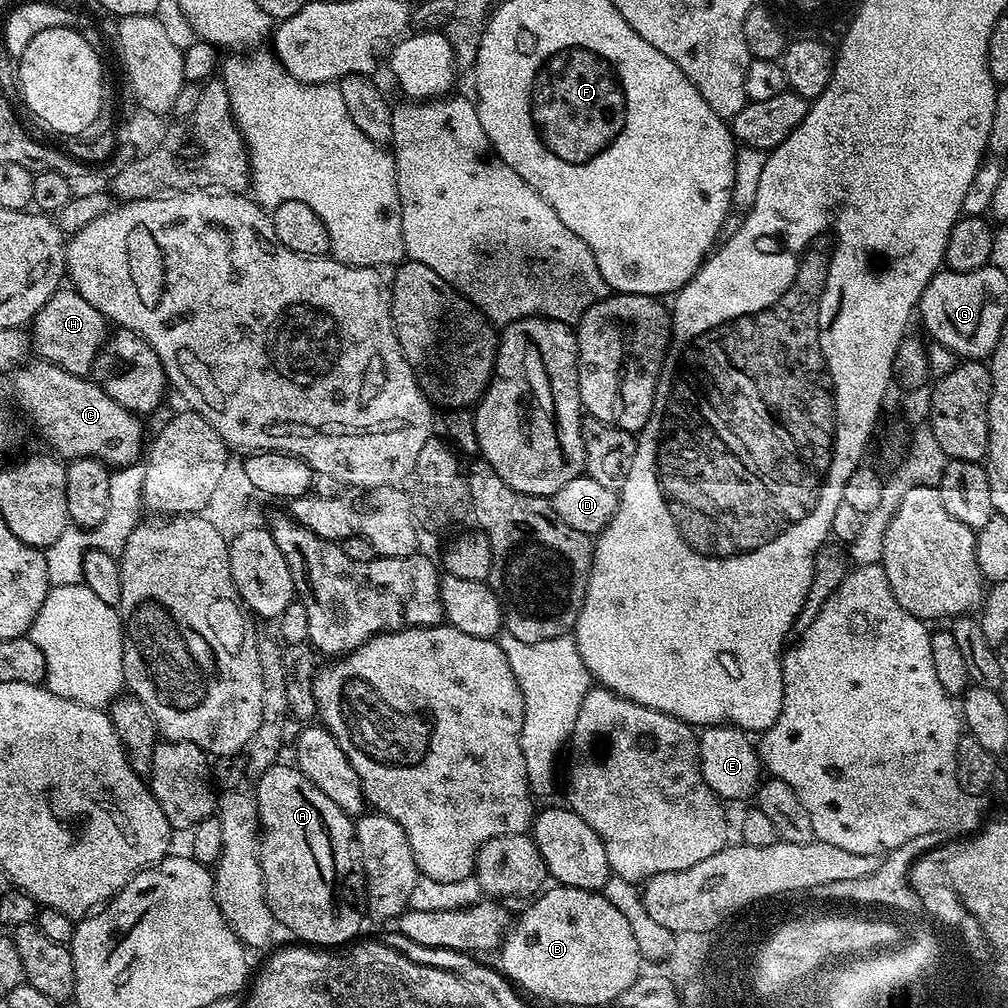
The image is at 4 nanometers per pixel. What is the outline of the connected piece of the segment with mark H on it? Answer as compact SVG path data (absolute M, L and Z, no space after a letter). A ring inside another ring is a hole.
M61 286L57 288L46 304L38 310L36 317L31 321L30 340L45 357L49 364L57 364L59 368L64 368L70 374L88 376L95 369L96 358L100 355L106 341L109 339L109 321L104 319L101 312L82 294L71 286Z

